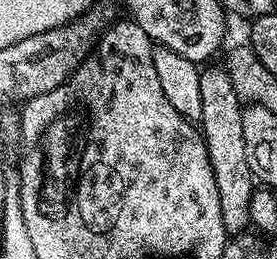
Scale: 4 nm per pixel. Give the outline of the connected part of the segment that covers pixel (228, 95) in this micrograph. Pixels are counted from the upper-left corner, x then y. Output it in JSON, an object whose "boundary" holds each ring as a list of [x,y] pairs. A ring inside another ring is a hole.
{"boundary":[[[207,65],[200,76],[200,133],[206,141],[208,160],[216,176],[216,192],[220,192],[220,220],[224,222],[227,235],[237,236],[251,225],[250,205],[256,189],[256,179],[248,168],[248,152],[244,152],[244,122],[242,120],[244,103],[236,96],[236,88],[232,88],[232,80],[228,76],[225,65],[212,65]]]}

